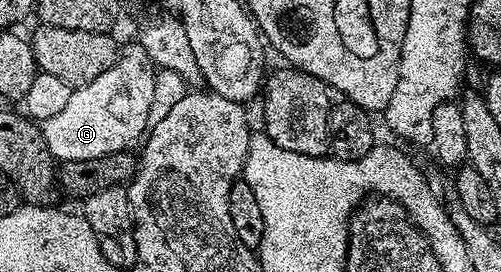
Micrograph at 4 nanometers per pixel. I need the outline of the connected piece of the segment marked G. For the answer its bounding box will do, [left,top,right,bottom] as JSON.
[39,49,155,161]

